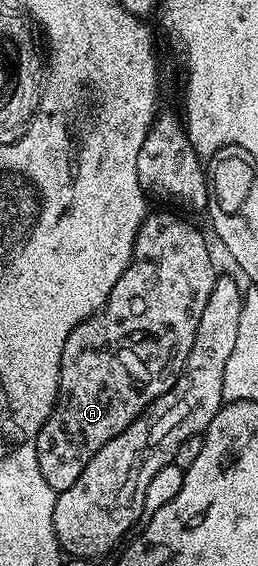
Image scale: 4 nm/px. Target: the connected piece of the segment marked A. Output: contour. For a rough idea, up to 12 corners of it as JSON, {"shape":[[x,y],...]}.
{"shape":[[151,211],[62,347],[36,442],[68,490],[178,381],[214,260]]}

